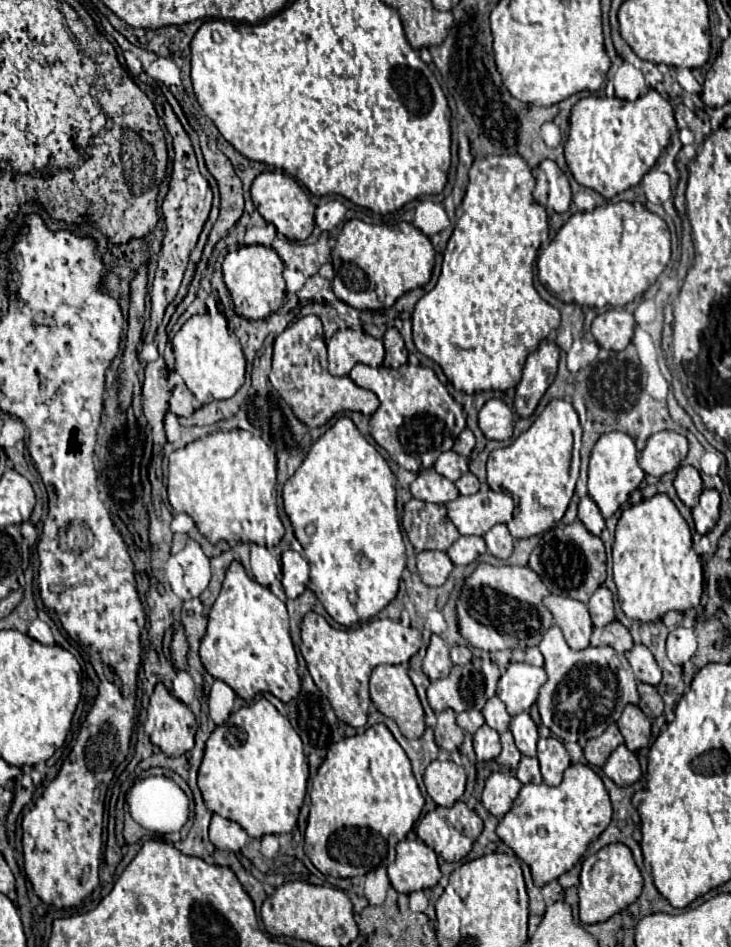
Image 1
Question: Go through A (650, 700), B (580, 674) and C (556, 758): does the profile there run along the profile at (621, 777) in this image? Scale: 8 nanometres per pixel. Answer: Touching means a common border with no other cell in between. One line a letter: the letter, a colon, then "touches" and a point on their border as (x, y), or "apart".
A: apart
B: apart
C: apart

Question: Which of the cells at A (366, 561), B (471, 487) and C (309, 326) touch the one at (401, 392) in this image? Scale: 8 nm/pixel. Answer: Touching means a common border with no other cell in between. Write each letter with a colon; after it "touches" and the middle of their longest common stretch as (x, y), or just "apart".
A: touches (375, 444)
B: apart
C: touches (367, 390)

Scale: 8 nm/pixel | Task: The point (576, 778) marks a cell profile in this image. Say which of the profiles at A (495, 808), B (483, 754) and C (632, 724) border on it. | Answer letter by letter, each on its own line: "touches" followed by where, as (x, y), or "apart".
A: touches (513, 803)
B: apart
C: apart

